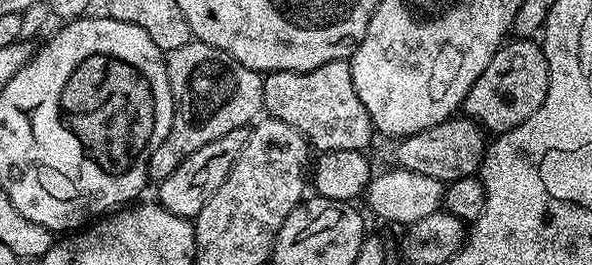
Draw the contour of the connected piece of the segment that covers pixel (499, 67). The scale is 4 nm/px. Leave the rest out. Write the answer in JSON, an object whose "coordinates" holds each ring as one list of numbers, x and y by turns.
{"coordinates":[[519,37,502,44,468,90,461,109,468,118,481,124,484,130,498,135,517,128,527,117,531,117,535,109,542,107,549,83,550,73,544,48,536,40]]}

